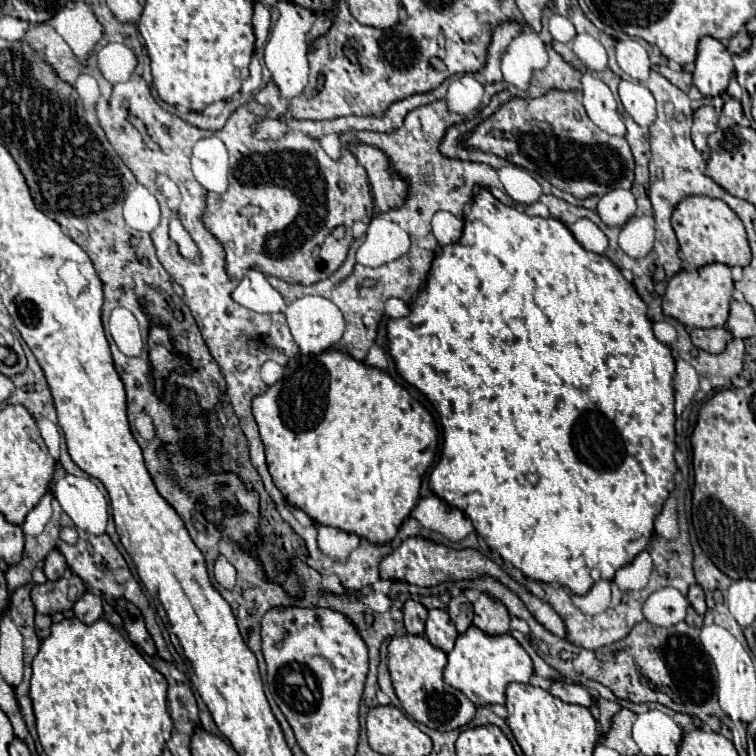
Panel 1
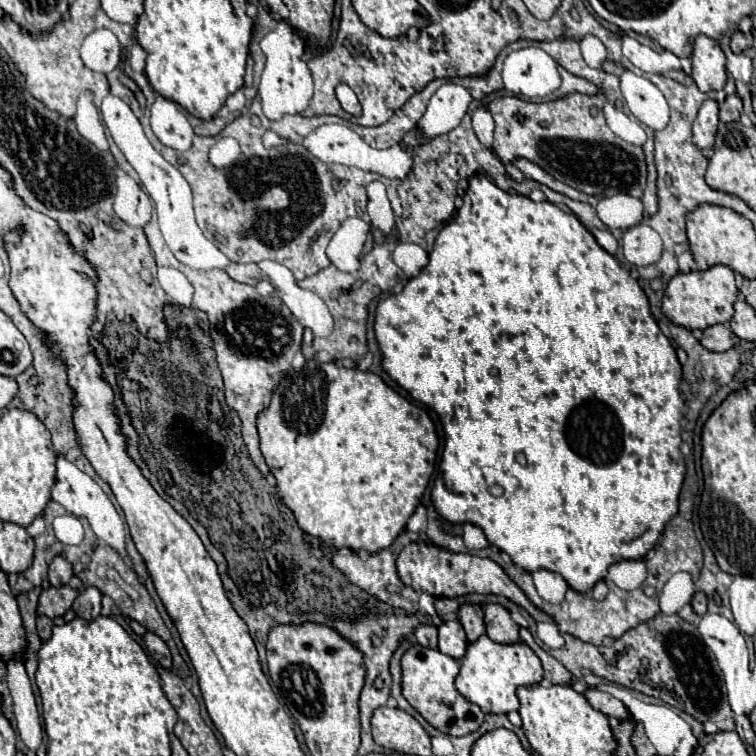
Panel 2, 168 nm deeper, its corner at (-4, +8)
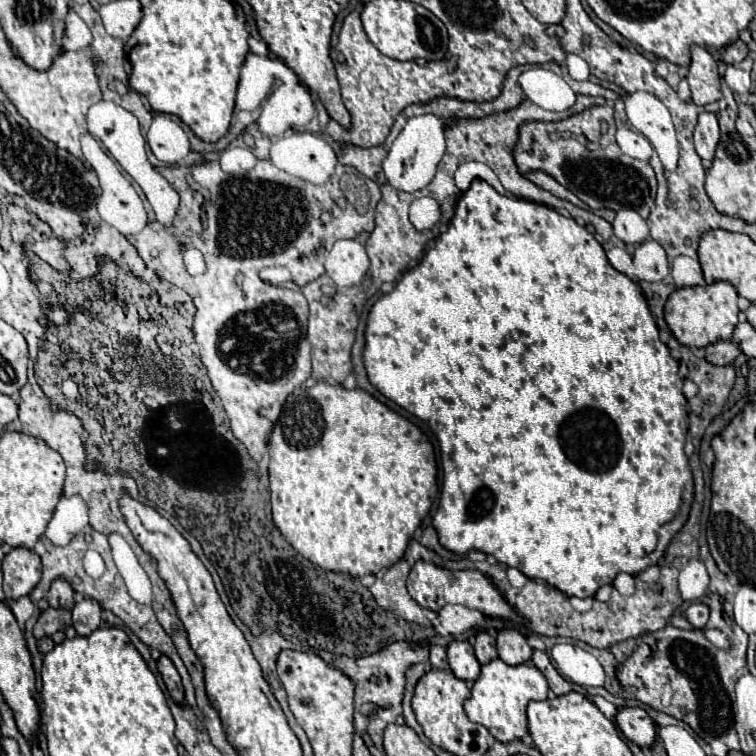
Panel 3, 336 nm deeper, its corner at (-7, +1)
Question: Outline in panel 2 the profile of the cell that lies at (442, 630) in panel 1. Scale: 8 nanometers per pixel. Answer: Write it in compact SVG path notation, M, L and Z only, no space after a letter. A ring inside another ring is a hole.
M445 620L439 626L439 650L451 658L463 658L467 646L467 638L459 620Z

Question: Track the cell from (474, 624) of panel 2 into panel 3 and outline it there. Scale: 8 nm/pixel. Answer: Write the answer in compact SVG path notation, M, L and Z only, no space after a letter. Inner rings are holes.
M482 631L476 635L476 645L474 645L474 651L476 651L476 659L486 665L494 659L498 659L498 651L496 651L496 639L488 633L488 631Z

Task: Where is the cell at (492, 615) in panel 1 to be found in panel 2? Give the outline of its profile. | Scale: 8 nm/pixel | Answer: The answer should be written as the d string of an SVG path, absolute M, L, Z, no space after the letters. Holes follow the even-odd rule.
M487 604L483 606L483 610L485 610L483 620L485 620L487 636L491 640L501 644L511 644L519 640L519 626L501 604Z

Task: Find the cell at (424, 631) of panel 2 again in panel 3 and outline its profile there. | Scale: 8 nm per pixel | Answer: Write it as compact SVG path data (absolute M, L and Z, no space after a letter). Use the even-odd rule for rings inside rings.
M432 645L430 647L430 663L434 669L440 671L448 671L448 661L446 661L446 649L440 645Z

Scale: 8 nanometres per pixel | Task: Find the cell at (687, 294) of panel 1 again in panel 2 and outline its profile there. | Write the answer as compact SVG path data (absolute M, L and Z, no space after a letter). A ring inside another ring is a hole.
M717 264L703 272L679 272L667 284L663 298L663 314L673 322L687 330L705 330L713 324L727 324L733 318L733 304L737 298L735 274L729 266Z

